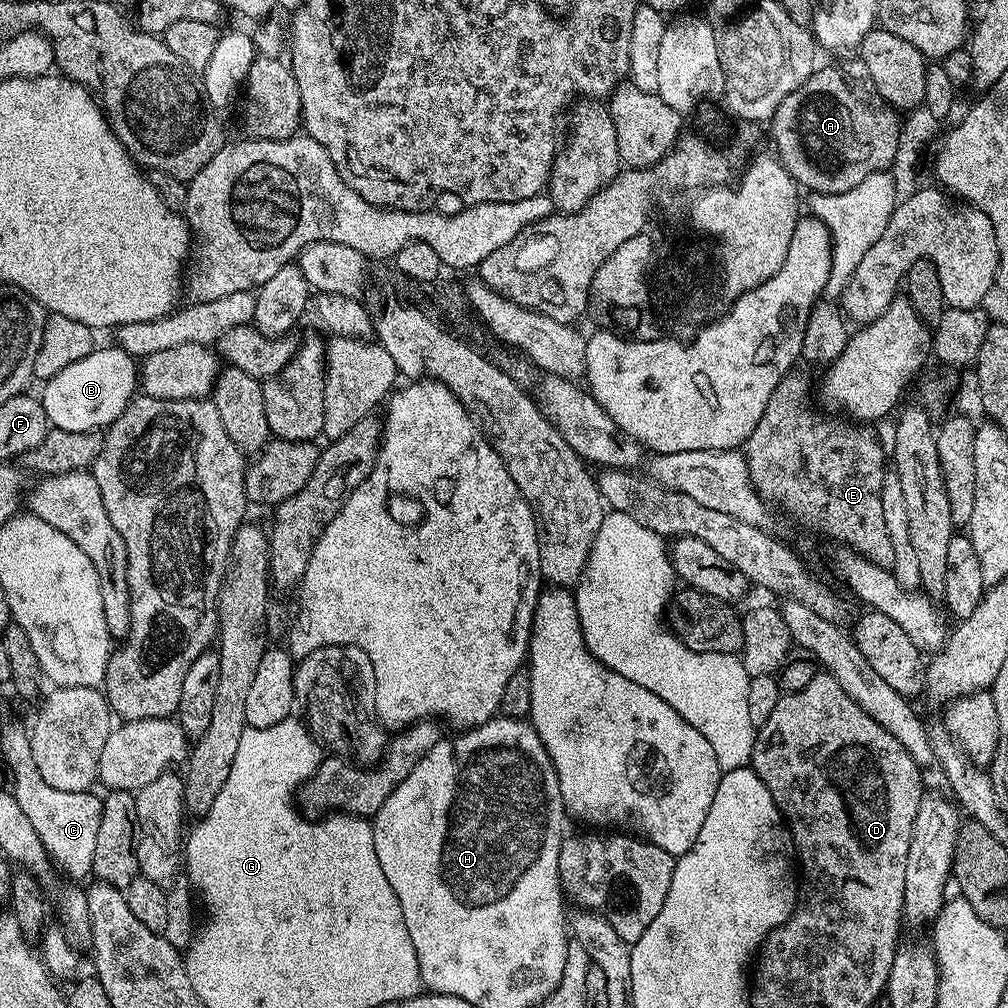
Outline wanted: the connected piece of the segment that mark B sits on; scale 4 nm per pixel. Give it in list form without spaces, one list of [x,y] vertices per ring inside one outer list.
[[[97,346],[92,349],[86,358],[78,358],[71,366],[66,366],[62,374],[54,374],[44,385],[44,393],[39,393],[38,398],[46,410],[49,425],[62,430],[104,430],[124,413],[126,406],[134,399],[138,392],[138,364],[130,355],[126,354],[119,346],[103,348]]]

